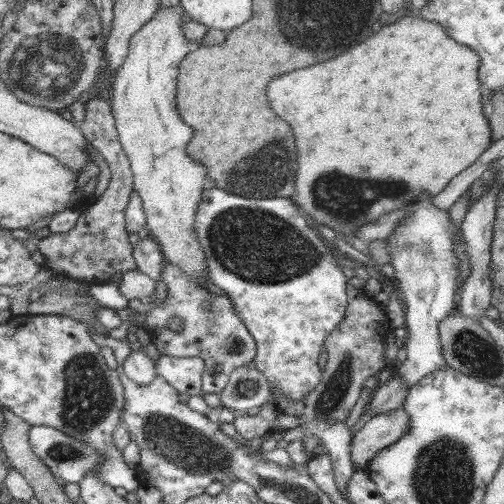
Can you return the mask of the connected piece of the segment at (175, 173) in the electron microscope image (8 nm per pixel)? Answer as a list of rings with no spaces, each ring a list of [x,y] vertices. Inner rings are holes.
[[[180,5],[165,8],[146,24],[132,39],[129,58],[125,66],[117,73],[113,81],[112,104],[117,118],[120,138],[125,146],[125,151],[130,157],[135,174],[135,190],[144,199],[149,218],[149,230],[161,242],[164,254],[168,261],[187,272],[201,287],[200,276],[208,278],[207,264],[204,251],[196,238],[197,206],[204,194],[204,182],[208,180],[208,168],[195,162],[189,153],[188,144],[194,138],[194,128],[188,126],[180,116],[178,91],[181,66],[186,57],[195,49],[192,41],[186,36],[184,22],[185,8]]]

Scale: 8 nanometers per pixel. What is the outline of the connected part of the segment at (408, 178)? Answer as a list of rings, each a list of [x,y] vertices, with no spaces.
[[[410,11],[396,22],[382,26],[378,32],[374,32],[362,44],[358,44],[358,46],[350,48],[348,52],[340,54],[338,60],[332,58],[332,60],[322,62],[322,64],[314,64],[310,68],[300,68],[300,70],[294,70],[292,74],[284,74],[284,76],[272,80],[268,84],[270,106],[276,112],[276,116],[280,116],[282,120],[286,120],[292,126],[294,138],[296,138],[298,174],[300,176],[295,178],[296,192],[292,198],[294,204],[297,204],[300,210],[304,212],[305,217],[309,219],[311,225],[316,227],[318,224],[325,224],[336,232],[342,232],[346,236],[355,236],[359,226],[368,224],[394,209],[402,208],[405,204],[409,204],[416,194],[421,194],[423,190],[429,192],[429,194],[437,195],[446,188],[453,176],[460,174],[471,164],[474,164],[492,143],[492,130],[484,114],[482,104],[482,88],[480,87],[482,84],[479,81],[480,57],[471,48],[450,38],[434,20],[420,18],[413,11]]]

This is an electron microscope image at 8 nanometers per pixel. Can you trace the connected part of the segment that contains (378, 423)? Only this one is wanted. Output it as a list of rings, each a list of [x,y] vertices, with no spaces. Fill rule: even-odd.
[[[403,409],[375,415],[351,438],[353,468],[366,471],[368,463],[409,429],[410,417]]]

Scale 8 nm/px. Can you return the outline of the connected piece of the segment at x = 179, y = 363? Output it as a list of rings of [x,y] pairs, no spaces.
[[[162,355],[157,361],[159,375],[184,395],[204,396],[202,380],[204,362],[202,358],[179,358],[178,356]]]

